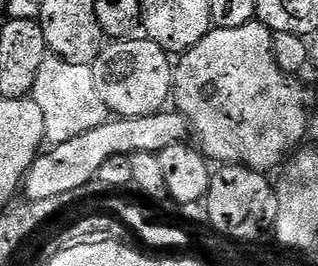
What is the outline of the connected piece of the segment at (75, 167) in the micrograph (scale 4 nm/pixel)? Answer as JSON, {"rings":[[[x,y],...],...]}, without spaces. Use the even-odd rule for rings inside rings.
{"rings":[[[175,109],[156,111],[146,117],[109,118],[108,122],[98,125],[98,129],[90,129],[90,133],[82,133],[82,137],[74,137],[74,141],[55,144],[48,149],[52,151],[45,150],[37,155],[28,174],[24,176],[23,198],[28,201],[46,201],[46,197],[71,195],[74,189],[93,182],[98,169],[102,169],[102,164],[110,161],[110,157],[134,153],[154,155],[162,149],[170,149],[170,145],[181,143],[189,131],[188,120]]]}

